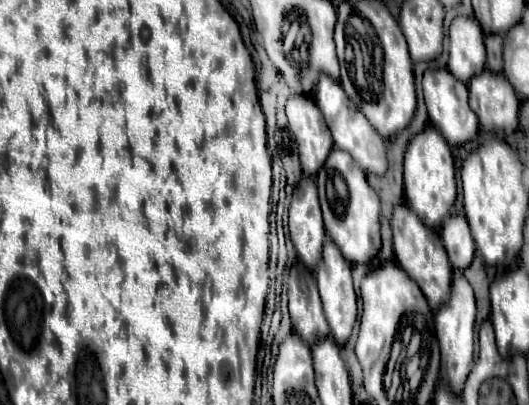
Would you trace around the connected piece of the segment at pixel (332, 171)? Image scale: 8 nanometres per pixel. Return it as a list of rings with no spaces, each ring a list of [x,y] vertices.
[[[337,147],[331,149],[325,165],[317,173],[317,187],[319,187],[319,199],[323,209],[323,221],[327,235],[335,241],[335,245],[341,249],[343,257],[347,257],[349,263],[365,263],[379,251],[379,197],[369,187],[367,177],[359,165],[355,165],[355,159]]]

